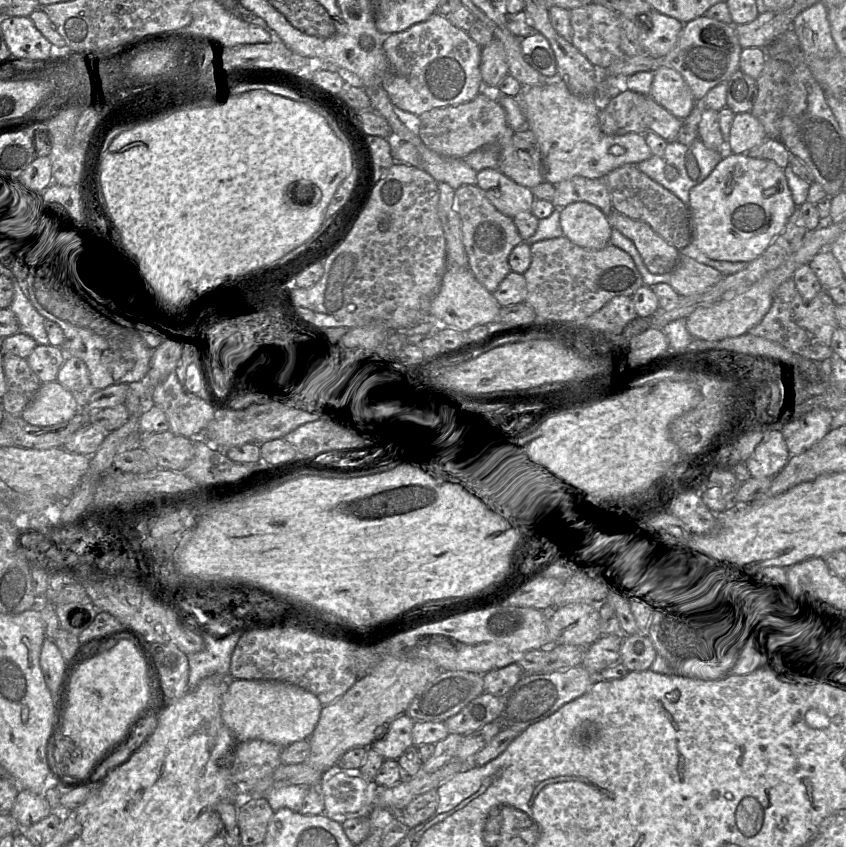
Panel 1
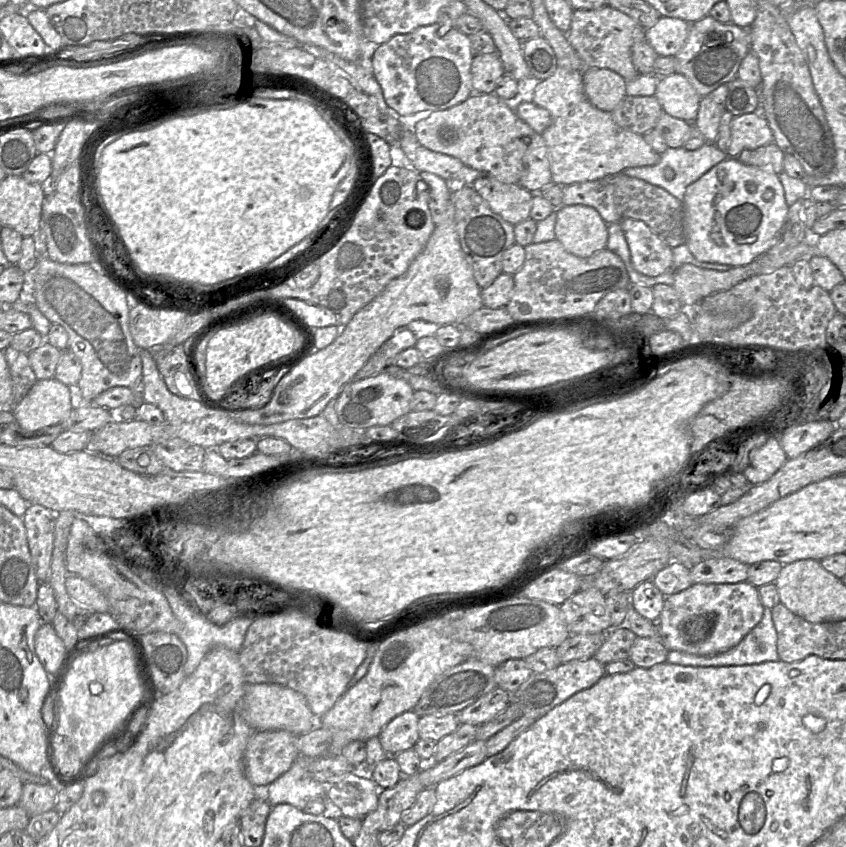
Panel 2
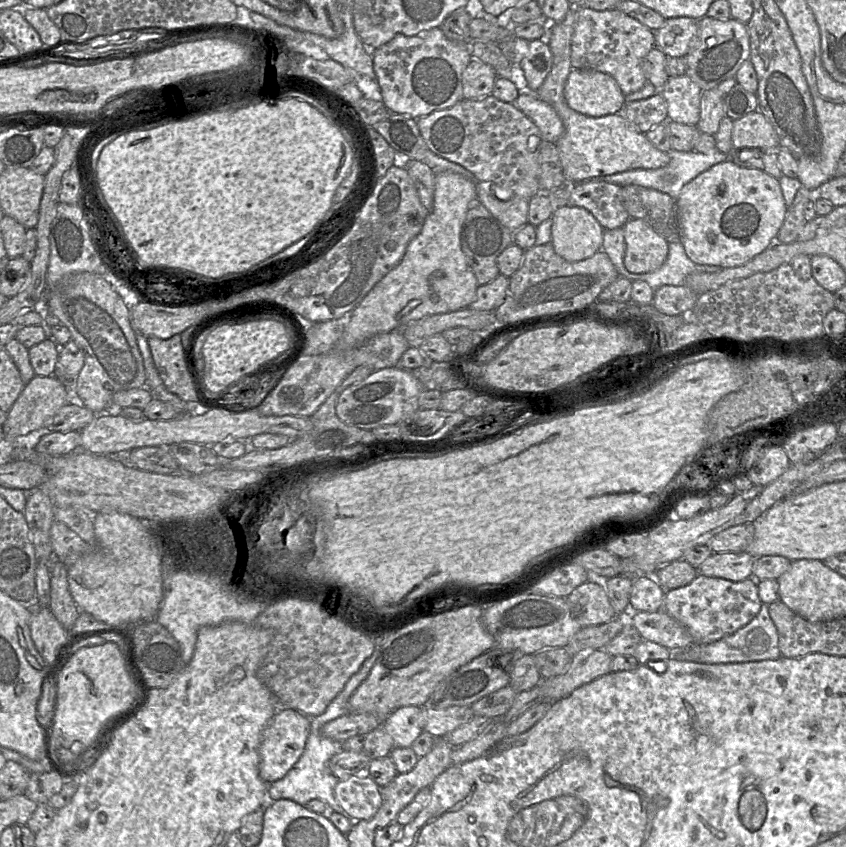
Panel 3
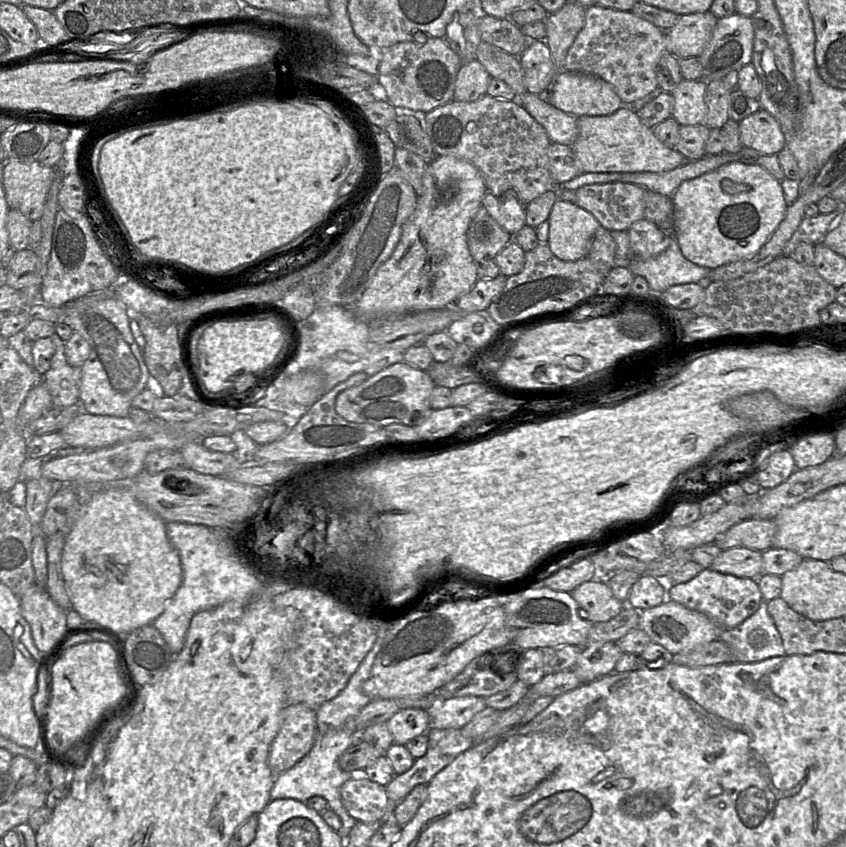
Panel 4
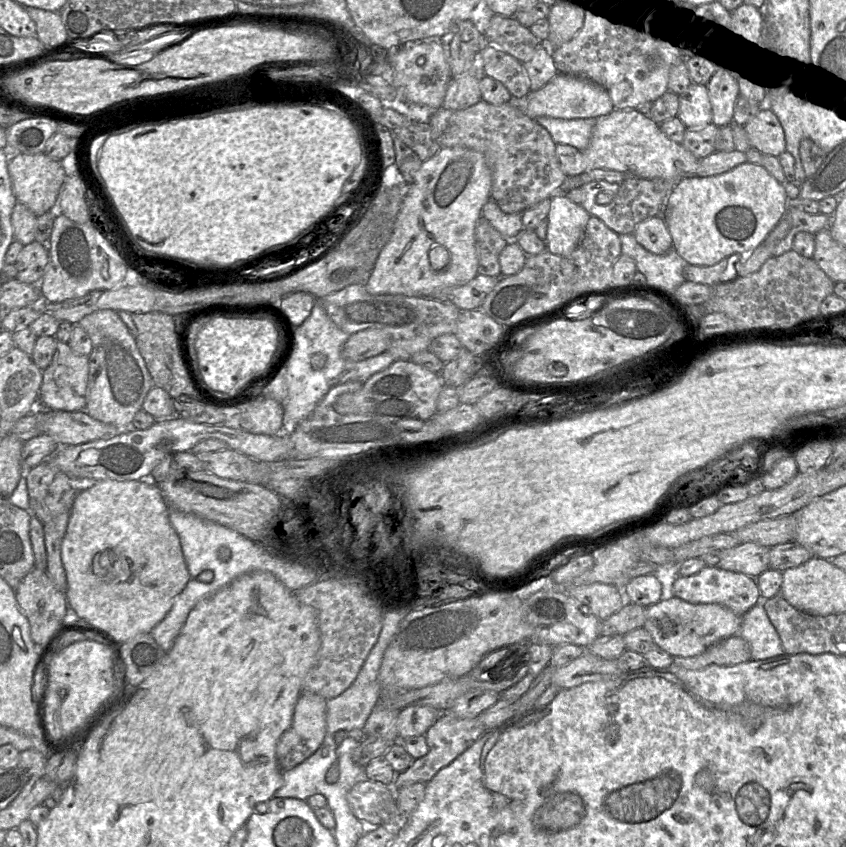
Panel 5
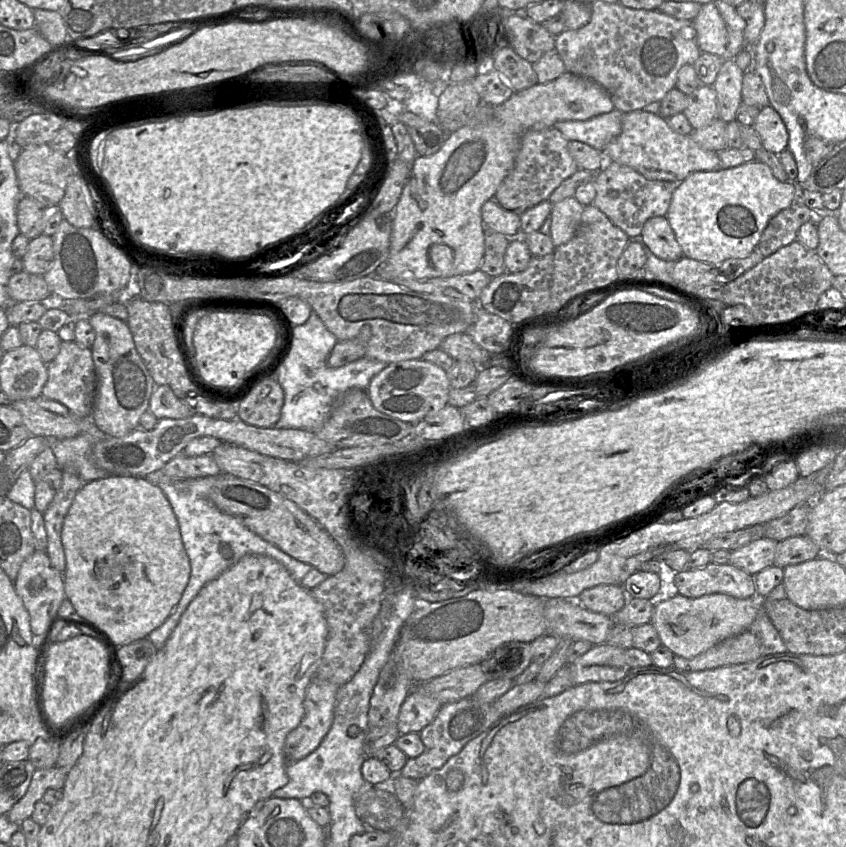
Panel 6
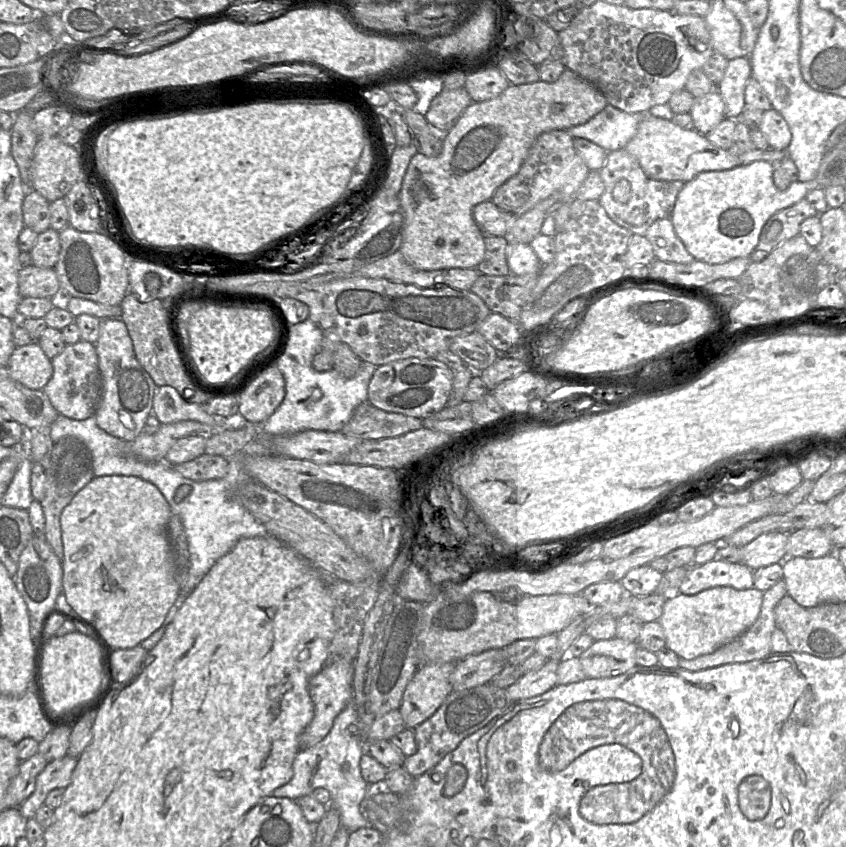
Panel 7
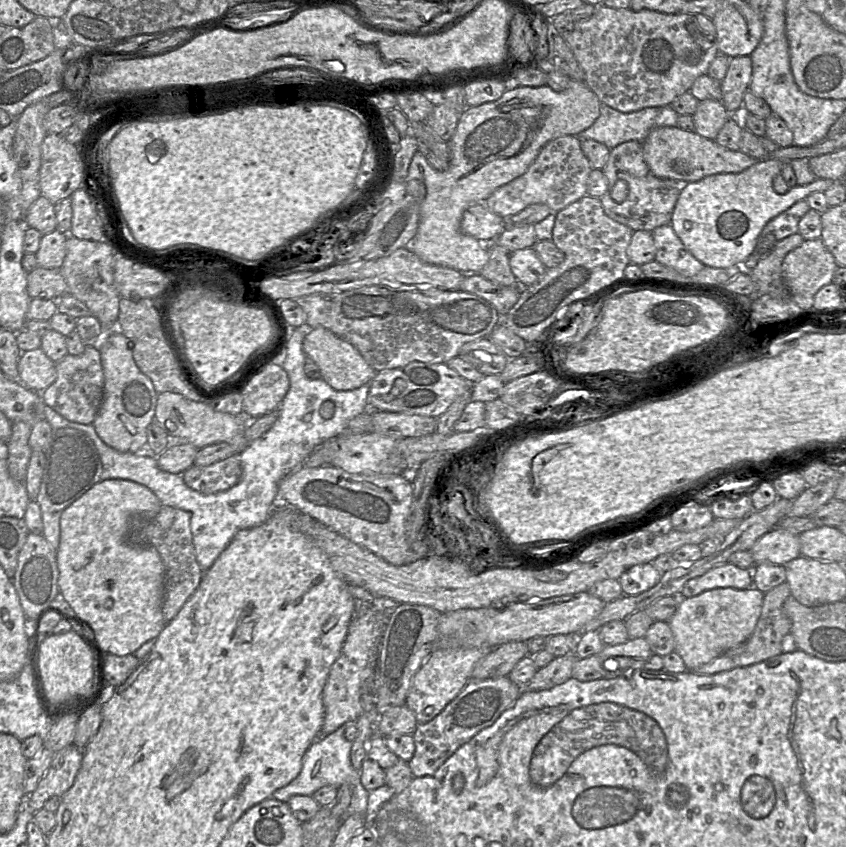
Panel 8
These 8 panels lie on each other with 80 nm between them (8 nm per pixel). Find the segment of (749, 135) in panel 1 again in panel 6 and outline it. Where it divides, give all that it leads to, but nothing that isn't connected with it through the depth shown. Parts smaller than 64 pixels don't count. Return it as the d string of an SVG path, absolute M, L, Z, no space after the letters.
M770 105L760 109L752 126L763 148L774 154L785 150L788 143L788 132L780 115Z

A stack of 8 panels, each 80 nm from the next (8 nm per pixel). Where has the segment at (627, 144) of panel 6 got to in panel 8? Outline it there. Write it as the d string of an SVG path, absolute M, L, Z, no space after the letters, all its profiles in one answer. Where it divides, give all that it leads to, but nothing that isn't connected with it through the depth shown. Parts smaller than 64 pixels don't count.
M678 126L654 127L642 142L644 160L651 173L659 178L680 179L696 182L706 176L719 173L739 173L758 160L737 150L718 145L695 131L686 131Z

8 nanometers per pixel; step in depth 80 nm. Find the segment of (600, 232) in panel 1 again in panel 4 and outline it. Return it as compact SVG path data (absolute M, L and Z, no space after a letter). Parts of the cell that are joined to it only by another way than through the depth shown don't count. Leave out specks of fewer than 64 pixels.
M556 200L548 218L547 245L552 253L565 261L585 258L600 226L598 220L575 203Z

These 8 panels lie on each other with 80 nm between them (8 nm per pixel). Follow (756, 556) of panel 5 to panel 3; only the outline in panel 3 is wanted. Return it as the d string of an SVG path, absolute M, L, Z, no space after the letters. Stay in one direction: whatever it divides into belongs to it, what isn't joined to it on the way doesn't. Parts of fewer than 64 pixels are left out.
M747 552L713 553L698 568L698 574L740 582L752 578L754 558Z

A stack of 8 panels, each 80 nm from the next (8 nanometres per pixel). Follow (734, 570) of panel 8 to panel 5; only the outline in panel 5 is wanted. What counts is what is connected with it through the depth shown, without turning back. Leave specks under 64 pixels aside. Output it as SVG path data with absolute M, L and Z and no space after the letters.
M708 566L692 576L679 576L673 584L673 594L675 597L691 604L718 604L724 606L738 616L743 616L762 600L756 578Z

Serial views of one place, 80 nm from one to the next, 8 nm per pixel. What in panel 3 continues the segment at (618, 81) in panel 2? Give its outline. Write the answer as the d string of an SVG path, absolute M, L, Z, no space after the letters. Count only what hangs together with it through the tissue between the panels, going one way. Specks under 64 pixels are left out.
M572 69L564 87L569 107L590 117L621 111L626 103L617 81L609 74L591 69Z

